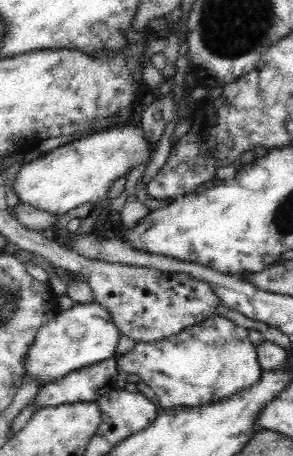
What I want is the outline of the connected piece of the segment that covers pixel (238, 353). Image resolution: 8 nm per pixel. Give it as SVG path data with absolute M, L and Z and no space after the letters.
M218 314L178 334L152 342L136 342L132 350L116 357L120 372L137 374L158 397L158 406L173 409L178 406L199 408L233 397L242 389L250 389L263 372L256 346L248 339L248 329Z

